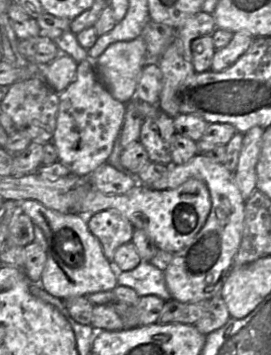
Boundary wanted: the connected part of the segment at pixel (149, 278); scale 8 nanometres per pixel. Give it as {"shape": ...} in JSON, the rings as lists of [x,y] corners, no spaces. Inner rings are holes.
{"shape":[[[143,261],[133,270],[117,273],[117,283],[119,286],[132,288],[138,296],[157,296],[162,300],[172,300],[165,283],[164,272],[152,265],[150,262]]]}

